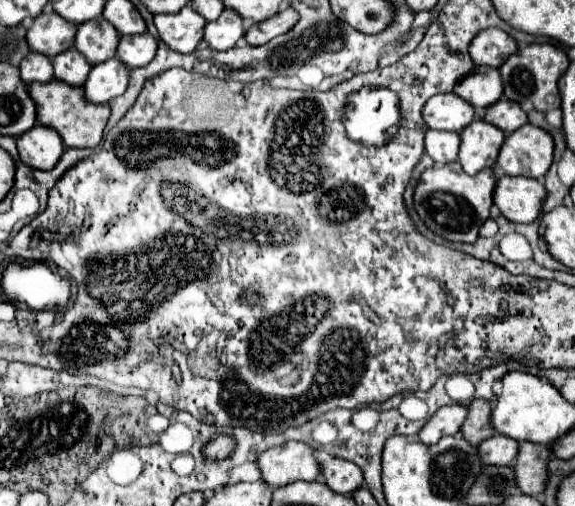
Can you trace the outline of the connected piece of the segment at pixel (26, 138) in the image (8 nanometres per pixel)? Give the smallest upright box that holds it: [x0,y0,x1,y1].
[17,125,65,169]

